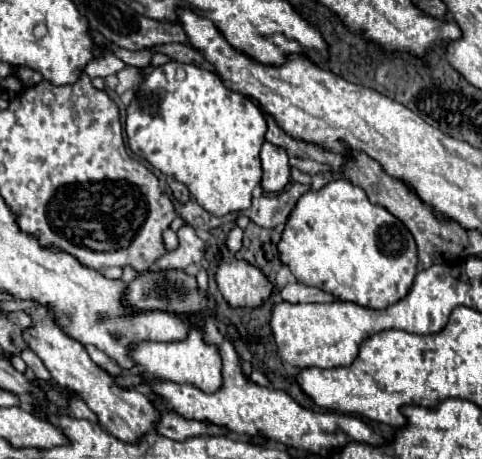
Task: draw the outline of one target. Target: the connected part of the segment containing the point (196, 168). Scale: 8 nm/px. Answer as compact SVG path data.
M169 61L155 67L127 107L125 131L135 155L185 183L195 201L211 215L249 209L251 191L259 183L269 193L279 193L289 183L289 157L283 147L265 143L267 121L259 107L227 89L215 73L195 65Z

